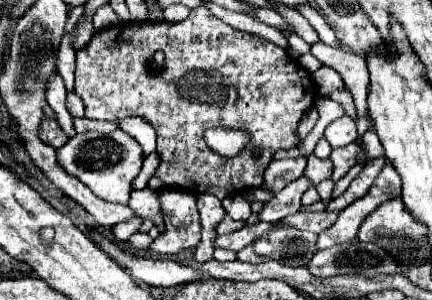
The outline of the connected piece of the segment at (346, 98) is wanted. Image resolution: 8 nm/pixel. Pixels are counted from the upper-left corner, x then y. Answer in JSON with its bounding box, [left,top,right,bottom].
[329,88,355,116]

